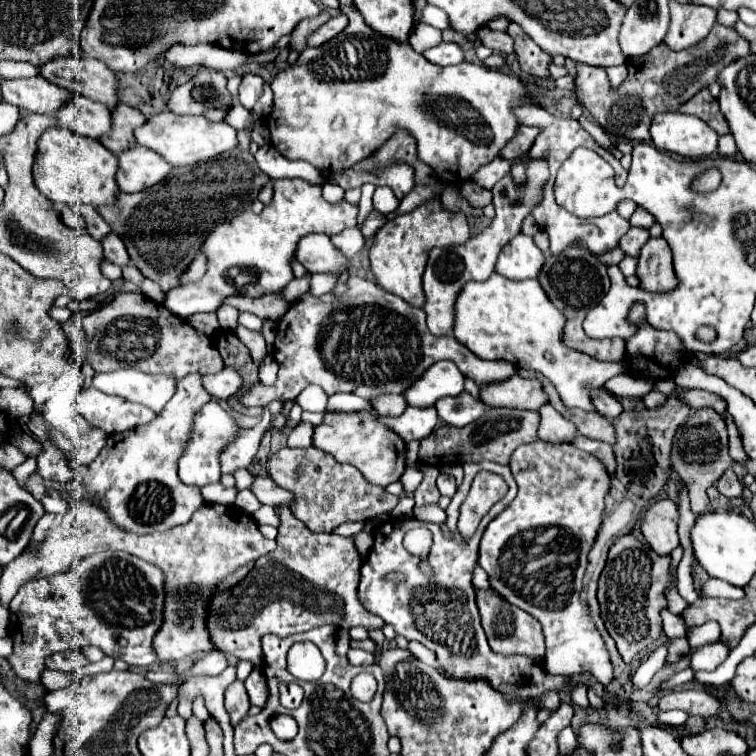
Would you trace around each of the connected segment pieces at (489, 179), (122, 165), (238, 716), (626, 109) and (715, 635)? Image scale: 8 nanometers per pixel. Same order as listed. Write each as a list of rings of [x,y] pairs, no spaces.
[[[494,158],[488,166],[482,166],[482,170],[476,170],[476,174],[472,176],[472,182],[476,182],[482,188],[492,188],[498,180],[502,180],[502,176],[506,172],[510,172],[512,161],[504,158]]]
[[[136,144],[124,154],[118,154],[116,184],[122,192],[140,192],[158,184],[168,172],[170,164],[156,152]]]
[[[240,680],[232,682],[232,686],[228,686],[224,706],[226,706],[228,714],[230,714],[230,722],[232,722],[232,726],[236,726],[236,724],[248,714],[250,702],[248,702],[246,688],[244,688],[244,684],[242,684]]]
[[[716,24],[710,30],[708,38],[704,38],[692,48],[674,52],[666,44],[660,44],[640,58],[630,58],[626,62],[628,78],[622,82],[620,88],[612,88],[604,70],[578,64],[576,66],[578,100],[610,136],[622,140],[648,142],[650,140],[648,126],[654,114],[678,110],[680,104],[688,102],[700,88],[710,86],[716,80],[720,68],[746,54],[750,54],[748,42],[742,36],[738,36],[734,28]]]
[[[706,622],[704,626],[700,628],[694,628],[688,636],[688,644],[690,648],[700,648],[700,646],[706,646],[706,644],[712,644],[720,638],[720,626],[716,622]]]

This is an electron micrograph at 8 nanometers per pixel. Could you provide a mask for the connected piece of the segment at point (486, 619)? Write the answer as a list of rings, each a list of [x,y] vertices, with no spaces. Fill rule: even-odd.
[[[476,590],[476,602],[480,608],[480,616],[482,616],[482,628],[486,630],[490,648],[494,652],[504,654],[504,656],[524,654],[532,658],[544,658],[544,636],[542,636],[542,626],[540,622],[536,622],[536,618],[504,602],[498,594],[494,594],[494,590],[486,590],[486,592]]]

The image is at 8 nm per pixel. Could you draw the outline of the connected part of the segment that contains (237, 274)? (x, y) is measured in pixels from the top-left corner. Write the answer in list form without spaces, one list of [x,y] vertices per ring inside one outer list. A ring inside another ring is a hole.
[[[300,178],[294,180],[276,180],[274,182],[274,200],[270,206],[264,206],[264,210],[260,214],[254,212],[242,212],[240,216],[218,224],[208,238],[202,244],[202,254],[206,256],[208,262],[208,270],[202,279],[196,283],[180,286],[171,289],[165,293],[165,301],[163,306],[173,314],[187,319],[197,312],[214,312],[222,298],[230,296],[230,294],[244,294],[244,296],[264,296],[264,294],[272,294],[282,290],[294,276],[292,276],[292,268],[290,268],[290,258],[296,252],[296,244],[304,234],[310,232],[322,232],[322,234],[338,234],[340,230],[346,228],[354,228],[357,224],[358,208],[348,204],[346,200],[340,204],[328,204],[322,198],[322,184],[310,184],[304,182]]]

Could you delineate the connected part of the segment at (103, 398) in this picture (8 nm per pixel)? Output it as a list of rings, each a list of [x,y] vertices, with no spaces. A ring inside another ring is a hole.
[[[84,388],[78,396],[78,412],[106,434],[124,432],[128,428],[148,424],[156,418],[146,406],[128,402],[120,396],[102,394],[96,388]]]

